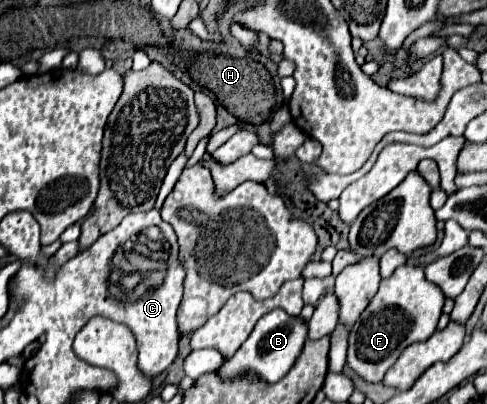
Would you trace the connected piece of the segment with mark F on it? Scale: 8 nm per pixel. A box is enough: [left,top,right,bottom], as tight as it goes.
[347,264,443,382]

